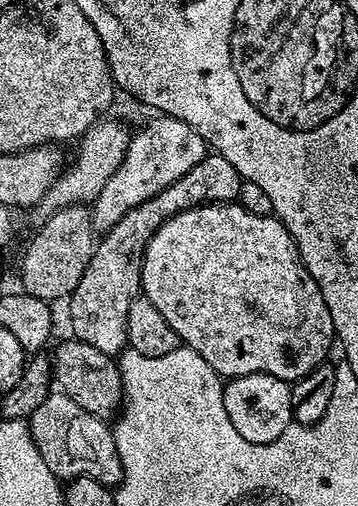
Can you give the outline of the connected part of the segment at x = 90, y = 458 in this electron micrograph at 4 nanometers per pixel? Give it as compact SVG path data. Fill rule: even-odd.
M59 392L49 393L42 404L30 416L32 439L46 460L46 468L54 472L61 480L89 478L98 480L109 488L116 488L124 474L120 463L120 450L116 447L116 438L108 431L109 423L102 418L88 414L86 408L78 408L74 400Z

